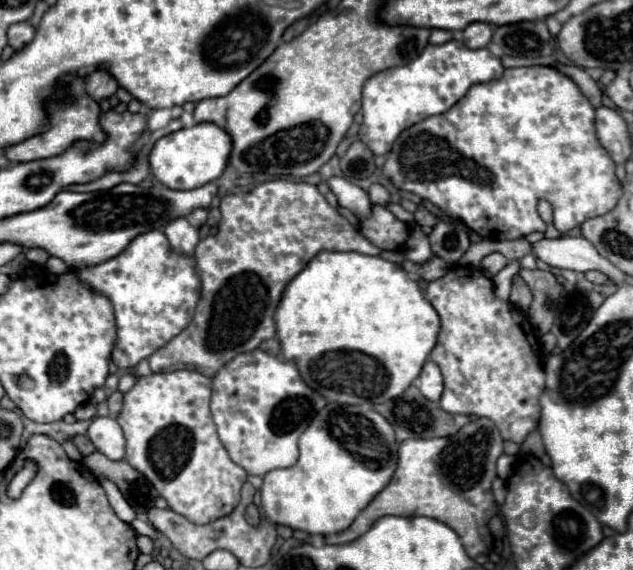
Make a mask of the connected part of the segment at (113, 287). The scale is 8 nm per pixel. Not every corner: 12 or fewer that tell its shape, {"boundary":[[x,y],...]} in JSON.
{"boundary":[[161,231],[79,279],[115,307],[135,367],[191,323],[193,257]]}

